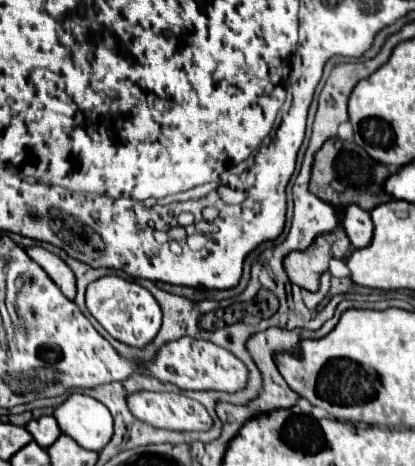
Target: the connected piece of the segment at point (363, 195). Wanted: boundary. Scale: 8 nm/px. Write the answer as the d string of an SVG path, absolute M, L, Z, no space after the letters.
M331 138L327 140L321 150L315 154L313 174L311 174L311 192L321 200L329 202L335 208L345 208L349 204L357 204L363 210L373 210L383 202L391 202L393 198L383 190L385 180L391 176L391 170L375 160L357 146L347 148L345 142Z

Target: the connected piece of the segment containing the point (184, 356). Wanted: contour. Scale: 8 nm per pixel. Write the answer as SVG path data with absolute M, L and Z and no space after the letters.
M183 336L175 342L167 342L155 356L153 362L143 364L144 368L151 370L155 378L161 382L171 382L181 390L221 390L221 392L239 392L247 386L249 370L247 366L229 350L209 342L197 340L191 336Z

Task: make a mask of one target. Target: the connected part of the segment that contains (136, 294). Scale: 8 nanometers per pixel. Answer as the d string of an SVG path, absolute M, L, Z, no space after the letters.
M105 276L87 286L85 292L85 306L91 312L91 316L119 342L135 348L147 346L151 342L159 328L161 328L161 310L151 292L147 292L143 286L129 282L119 276Z

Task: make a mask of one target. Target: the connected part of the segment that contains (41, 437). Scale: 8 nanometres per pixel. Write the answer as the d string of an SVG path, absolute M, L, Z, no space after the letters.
M41 416L37 420L31 420L27 424L27 430L33 434L35 442L43 448L51 446L61 436L61 430L59 430L59 424L55 422L55 416Z

